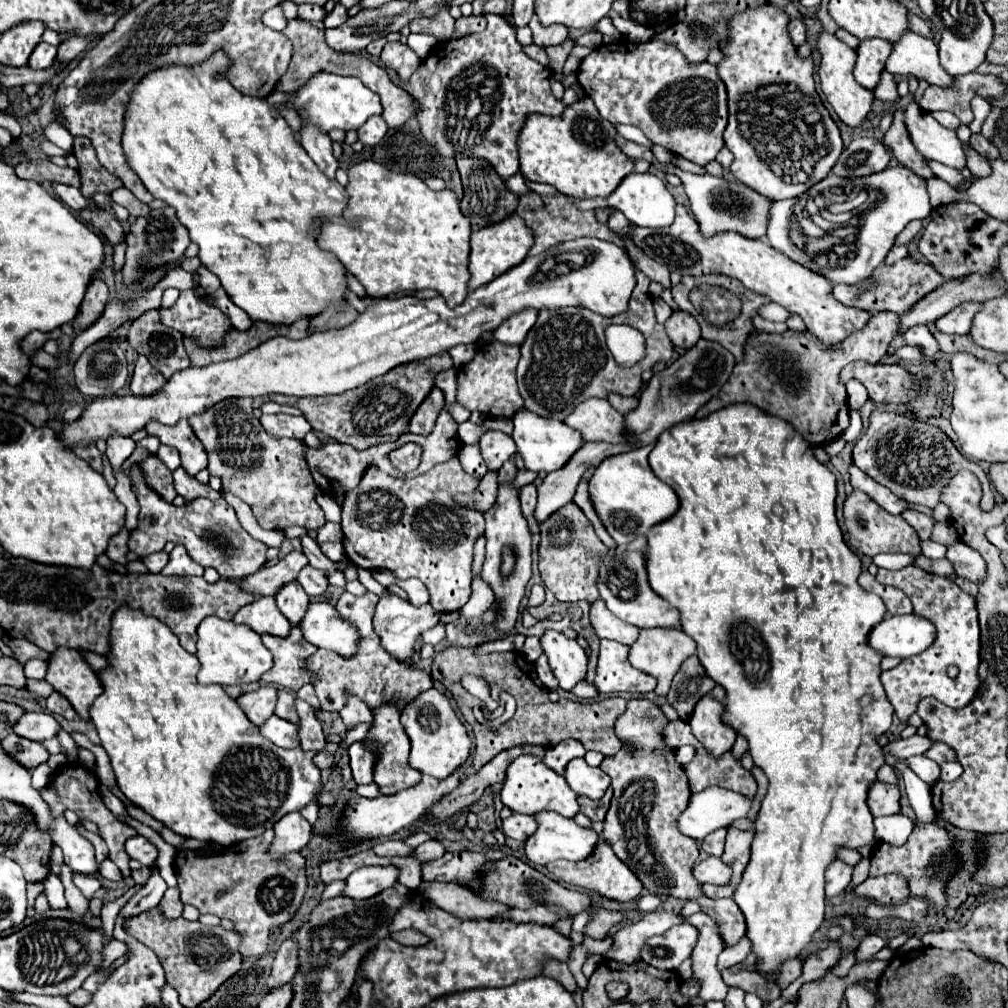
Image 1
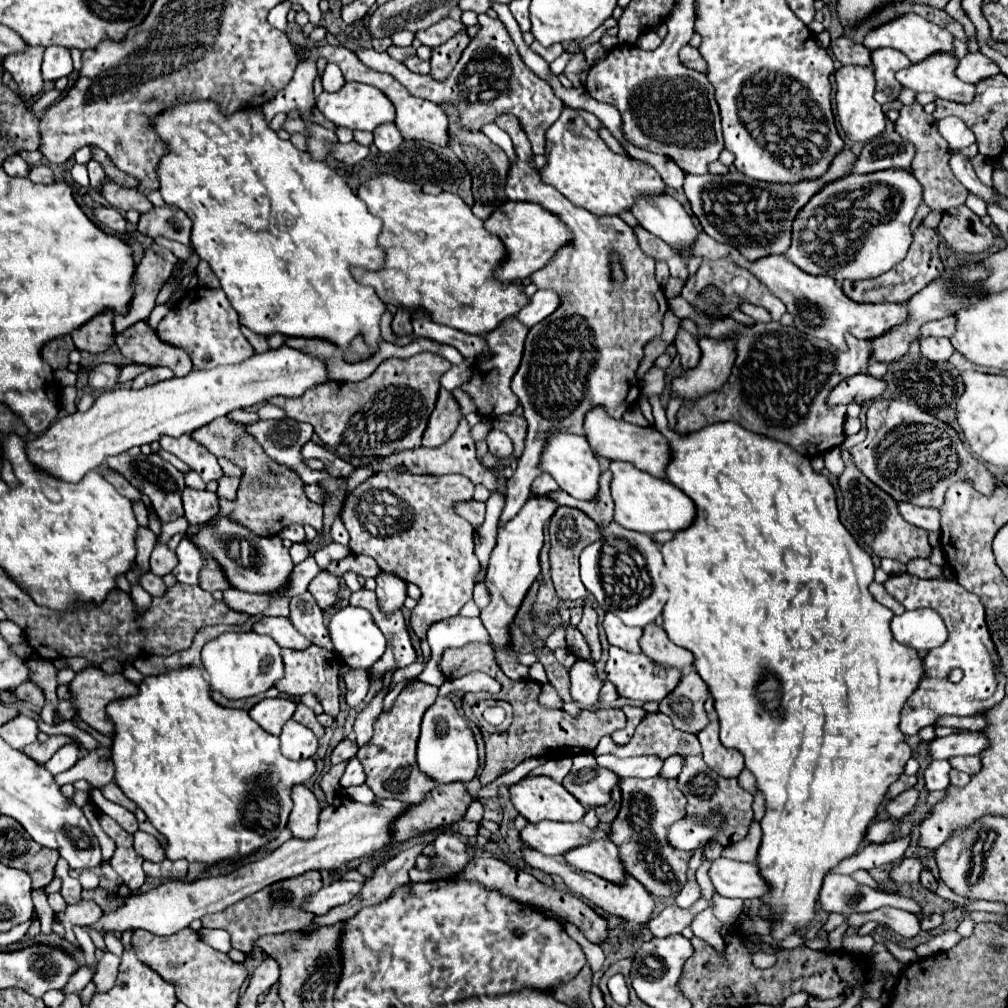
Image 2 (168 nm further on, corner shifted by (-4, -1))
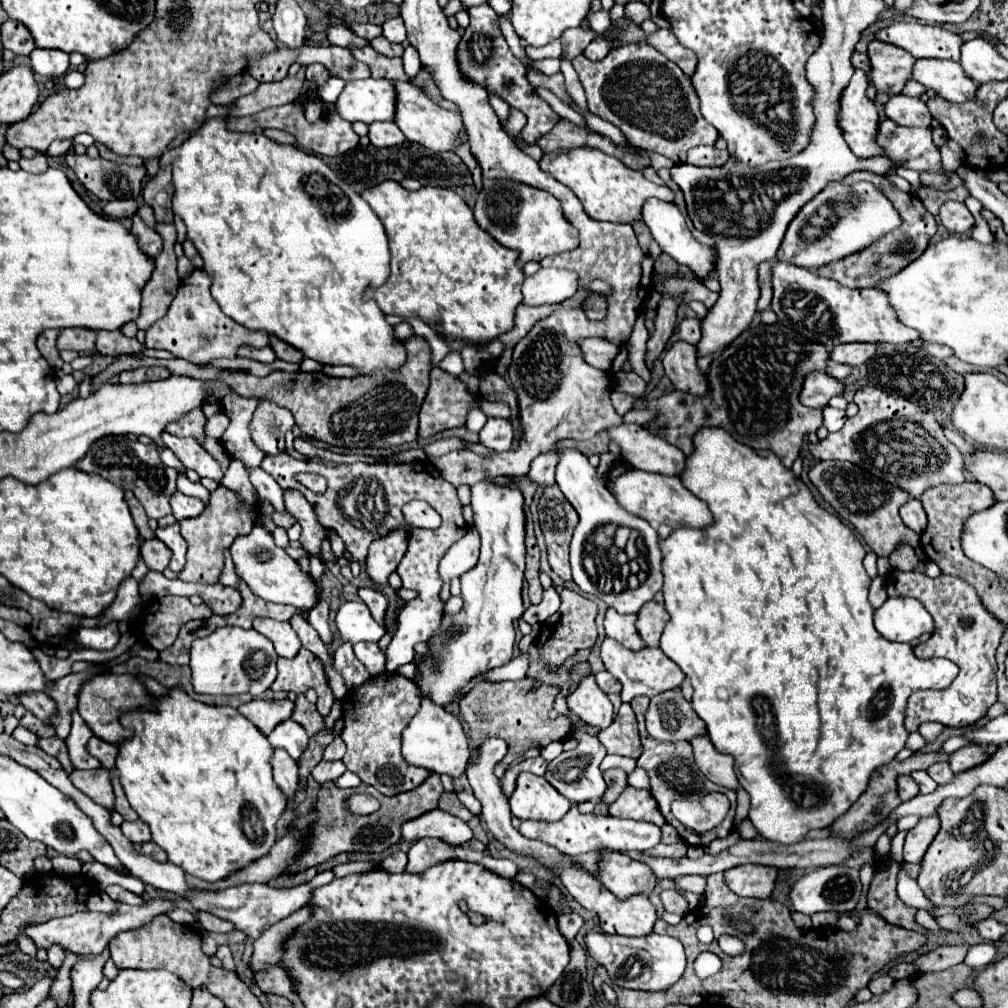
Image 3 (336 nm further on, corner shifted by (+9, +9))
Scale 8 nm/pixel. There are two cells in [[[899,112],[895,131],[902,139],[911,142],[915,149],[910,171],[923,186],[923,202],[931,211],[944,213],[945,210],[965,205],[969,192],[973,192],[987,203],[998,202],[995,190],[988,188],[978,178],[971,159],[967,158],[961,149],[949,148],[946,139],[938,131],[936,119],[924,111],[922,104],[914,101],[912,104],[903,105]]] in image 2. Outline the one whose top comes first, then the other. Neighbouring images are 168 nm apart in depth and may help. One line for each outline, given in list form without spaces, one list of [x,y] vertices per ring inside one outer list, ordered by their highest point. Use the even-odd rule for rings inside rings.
[[[916,101],[903,105],[899,112],[899,118],[895,122],[895,131],[902,139],[911,142],[915,149],[910,171],[923,186],[923,202],[929,206],[931,211],[941,213],[965,205],[969,191],[961,185],[960,181],[957,181],[950,169],[951,148],[946,143],[946,139],[940,135],[936,119],[932,114],[927,114],[922,104]]]
[[[950,149],[949,165],[957,181],[969,191],[982,198],[987,203],[997,203],[998,197],[994,189],[988,188],[978,178],[971,159],[963,154],[961,149]]]

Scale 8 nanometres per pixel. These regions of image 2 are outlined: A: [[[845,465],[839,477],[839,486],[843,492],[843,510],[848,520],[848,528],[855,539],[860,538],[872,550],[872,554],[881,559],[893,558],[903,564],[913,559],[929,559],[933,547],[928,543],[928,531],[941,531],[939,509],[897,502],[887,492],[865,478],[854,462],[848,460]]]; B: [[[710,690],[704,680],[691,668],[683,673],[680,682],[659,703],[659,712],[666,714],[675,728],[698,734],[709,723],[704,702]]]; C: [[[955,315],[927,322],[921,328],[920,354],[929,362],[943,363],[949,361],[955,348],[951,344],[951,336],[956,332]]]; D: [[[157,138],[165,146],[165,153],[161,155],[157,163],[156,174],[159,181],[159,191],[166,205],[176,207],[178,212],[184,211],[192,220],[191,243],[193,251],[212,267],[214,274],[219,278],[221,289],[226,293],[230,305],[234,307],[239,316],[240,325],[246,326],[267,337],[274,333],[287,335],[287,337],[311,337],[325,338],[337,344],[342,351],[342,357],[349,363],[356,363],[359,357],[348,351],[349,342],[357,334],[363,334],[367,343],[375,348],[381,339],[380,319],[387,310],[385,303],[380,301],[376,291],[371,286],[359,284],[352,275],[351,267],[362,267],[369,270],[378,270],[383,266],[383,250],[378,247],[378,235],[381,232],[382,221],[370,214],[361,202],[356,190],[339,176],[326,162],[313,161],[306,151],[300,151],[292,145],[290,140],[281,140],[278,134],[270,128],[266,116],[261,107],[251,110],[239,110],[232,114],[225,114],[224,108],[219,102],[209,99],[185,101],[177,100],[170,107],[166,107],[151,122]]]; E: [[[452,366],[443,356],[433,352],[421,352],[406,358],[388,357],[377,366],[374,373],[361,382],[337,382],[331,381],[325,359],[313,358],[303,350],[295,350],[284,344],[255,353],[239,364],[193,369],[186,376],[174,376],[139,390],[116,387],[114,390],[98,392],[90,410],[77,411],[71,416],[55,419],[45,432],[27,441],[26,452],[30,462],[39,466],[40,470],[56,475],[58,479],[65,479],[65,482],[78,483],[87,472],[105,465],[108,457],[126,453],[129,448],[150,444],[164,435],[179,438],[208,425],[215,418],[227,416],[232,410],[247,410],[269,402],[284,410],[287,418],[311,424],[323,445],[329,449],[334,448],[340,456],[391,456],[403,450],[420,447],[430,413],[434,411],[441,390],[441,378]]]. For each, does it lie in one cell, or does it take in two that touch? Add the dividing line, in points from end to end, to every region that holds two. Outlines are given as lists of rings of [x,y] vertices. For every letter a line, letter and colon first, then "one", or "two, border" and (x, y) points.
A: two, border (897, 502), (896, 508), (909, 523), (927, 531)
B: one
C: two, border (921, 337), (936, 335), (950, 339)
D: one
E: two, border (330, 381), (328, 380), (323, 384), (308, 389), (301, 396), (272, 396), (268, 401)

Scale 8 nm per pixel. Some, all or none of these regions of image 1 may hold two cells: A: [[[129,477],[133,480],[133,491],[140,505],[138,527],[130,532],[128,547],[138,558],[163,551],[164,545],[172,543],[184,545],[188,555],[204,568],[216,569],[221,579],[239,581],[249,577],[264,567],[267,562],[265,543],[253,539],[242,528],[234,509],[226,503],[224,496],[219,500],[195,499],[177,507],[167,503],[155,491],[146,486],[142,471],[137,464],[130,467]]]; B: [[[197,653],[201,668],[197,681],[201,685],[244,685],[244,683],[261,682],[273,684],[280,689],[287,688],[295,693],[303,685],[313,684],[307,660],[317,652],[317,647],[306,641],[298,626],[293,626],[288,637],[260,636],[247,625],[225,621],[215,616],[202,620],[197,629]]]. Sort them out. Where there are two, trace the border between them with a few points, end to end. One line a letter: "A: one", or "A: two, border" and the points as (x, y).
A: one
B: two, border (262, 636), (263, 645), (272, 655), (272, 665), (261, 676), (261, 681)

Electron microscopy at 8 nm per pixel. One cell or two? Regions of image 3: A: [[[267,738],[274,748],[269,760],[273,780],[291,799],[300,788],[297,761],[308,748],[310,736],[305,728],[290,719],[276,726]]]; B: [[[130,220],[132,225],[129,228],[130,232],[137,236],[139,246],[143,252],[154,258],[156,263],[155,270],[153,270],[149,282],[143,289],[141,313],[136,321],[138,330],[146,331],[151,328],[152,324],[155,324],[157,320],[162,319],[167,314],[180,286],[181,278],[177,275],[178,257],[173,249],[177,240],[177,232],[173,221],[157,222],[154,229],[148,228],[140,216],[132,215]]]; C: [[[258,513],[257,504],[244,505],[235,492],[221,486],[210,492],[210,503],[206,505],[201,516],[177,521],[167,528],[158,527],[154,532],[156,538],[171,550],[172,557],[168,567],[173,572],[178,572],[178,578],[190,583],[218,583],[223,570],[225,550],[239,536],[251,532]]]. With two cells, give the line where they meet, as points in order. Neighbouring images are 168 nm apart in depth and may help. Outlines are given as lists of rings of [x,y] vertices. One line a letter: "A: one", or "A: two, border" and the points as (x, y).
A: two, border (274, 749), (281, 747), (296, 761)
B: two, border (155, 228), (162, 238), (162, 244), (160, 251), (154, 258)
C: two, border (179, 521), (179, 531), (187, 545), (187, 549), (185, 552), (185, 563), (178, 573)

